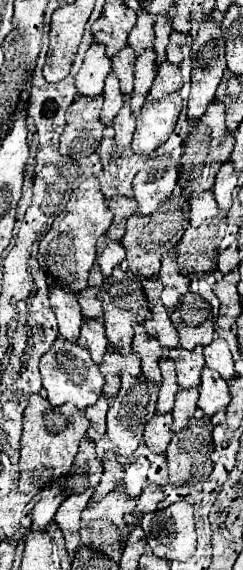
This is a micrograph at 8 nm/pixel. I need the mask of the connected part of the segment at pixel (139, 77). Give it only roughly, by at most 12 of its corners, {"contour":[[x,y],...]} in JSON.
{"contour":[[154,49],[136,59],[132,113],[140,113],[156,77]]}

